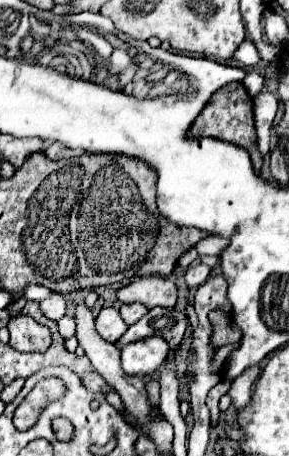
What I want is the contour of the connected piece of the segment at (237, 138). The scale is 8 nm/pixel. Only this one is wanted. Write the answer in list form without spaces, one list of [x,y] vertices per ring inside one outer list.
[[[229,83],[229,85],[221,87],[219,91],[215,91],[211,95],[211,99],[207,101],[207,105],[203,107],[203,111],[199,113],[199,117],[193,121],[187,135],[195,137],[195,139],[213,137],[213,139],[233,143],[237,147],[247,149],[255,173],[257,175],[261,173],[263,159],[261,159],[259,149],[257,149],[257,135],[255,135],[255,121],[253,121],[253,99],[249,97],[249,93],[245,93],[243,83]]]

